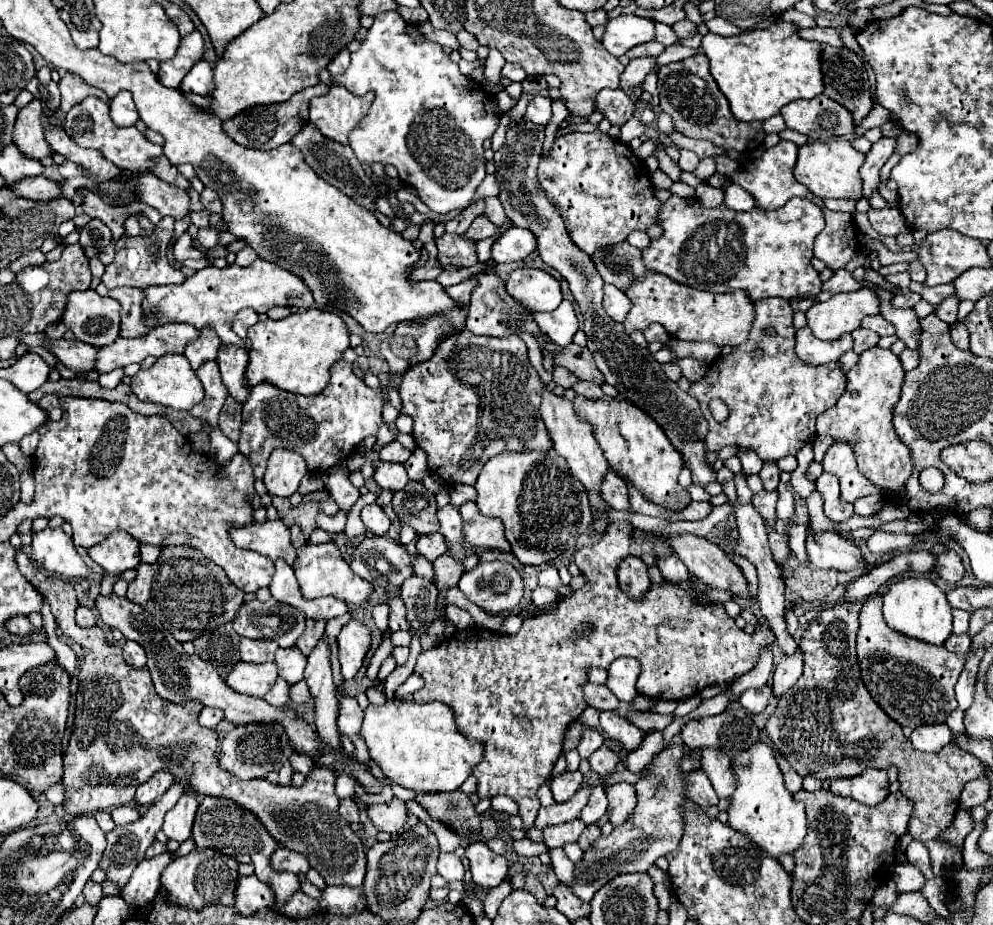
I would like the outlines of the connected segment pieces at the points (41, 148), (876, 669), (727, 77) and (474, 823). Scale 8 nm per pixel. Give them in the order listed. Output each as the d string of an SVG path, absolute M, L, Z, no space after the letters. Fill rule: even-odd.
M32 99L26 107L18 111L12 133L12 141L18 145L18 149L32 159L42 159L52 155L52 149L46 143L40 127L40 113L42 113L42 101Z
M874 595L866 599L860 613L860 631L856 641L858 663L862 681L872 699L902 727L916 729L920 725L946 723L948 715L958 707L954 697L956 679L964 667L966 655L950 653L944 647L912 641L890 631L882 617L882 597Z
M776 23L762 31L742 33L738 37L720 37L706 33L702 49L710 59L710 73L730 103L738 121L766 121L780 113L782 105L794 99L812 99L824 91L822 83L822 45L804 41L794 23Z
M454 791L454 793L418 793L418 803L430 813L432 819L446 823L452 827L458 835L466 835L468 829L480 831L484 839L498 837L502 823L500 815L490 817L476 813L472 801L466 793Z

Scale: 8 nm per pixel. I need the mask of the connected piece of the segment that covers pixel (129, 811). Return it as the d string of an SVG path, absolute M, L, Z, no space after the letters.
M124 805L124 807L116 807L114 811L112 811L112 819L114 819L114 823L116 825L126 825L126 823L132 823L132 821L136 821L140 817L140 813L134 809L134 807L130 807L130 805Z

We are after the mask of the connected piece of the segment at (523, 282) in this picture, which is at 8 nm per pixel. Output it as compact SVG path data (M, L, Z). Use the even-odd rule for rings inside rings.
M520 267L508 275L506 291L530 313L554 311L562 303L560 283L542 269Z

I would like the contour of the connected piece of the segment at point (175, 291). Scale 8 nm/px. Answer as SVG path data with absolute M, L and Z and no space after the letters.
M262 259L254 261L248 267L240 267L232 263L224 269L218 269L210 265L206 269L196 271L192 277L186 277L182 285L146 287L144 299L142 299L144 315L154 315L156 325L188 323L188 325L194 325L196 329L212 325L223 344L240 345L247 349L250 349L251 341L239 338L230 329L234 315L244 307L251 307L256 313L267 313L268 309L276 305L310 309L312 297L310 297L310 291L306 291L306 285L302 283L302 279L296 279L294 273L282 267L270 265L268 261L262 261Z

